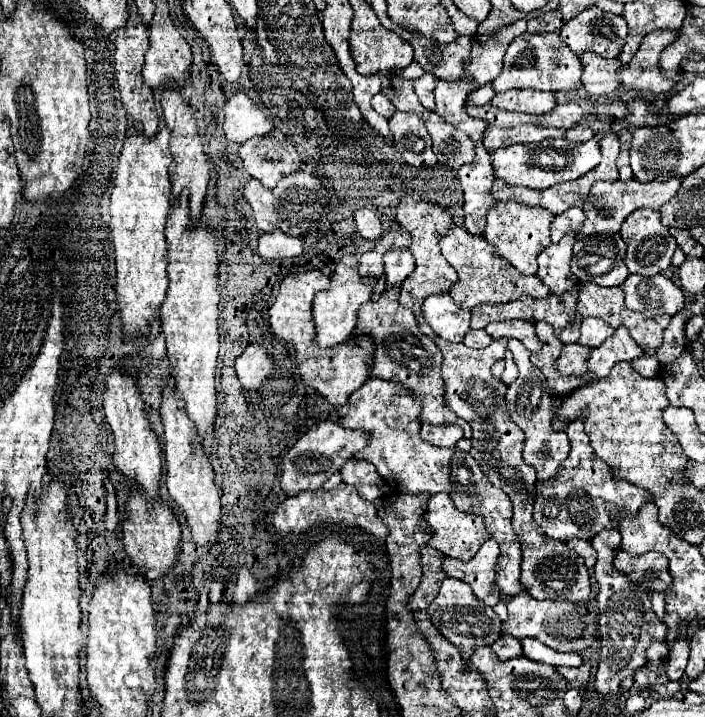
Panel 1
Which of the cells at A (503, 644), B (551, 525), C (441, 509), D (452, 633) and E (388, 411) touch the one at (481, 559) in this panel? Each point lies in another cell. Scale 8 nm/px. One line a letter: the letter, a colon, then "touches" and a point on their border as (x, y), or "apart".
A: apart
B: apart
C: touches (469, 558)
D: touches (472, 590)
E: touches (495, 564)

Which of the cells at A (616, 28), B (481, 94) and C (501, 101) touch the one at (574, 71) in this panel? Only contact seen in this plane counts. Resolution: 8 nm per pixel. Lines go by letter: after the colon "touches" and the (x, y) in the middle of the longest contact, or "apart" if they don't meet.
A: touches (567, 45)
B: touches (492, 88)
C: touches (525, 88)

